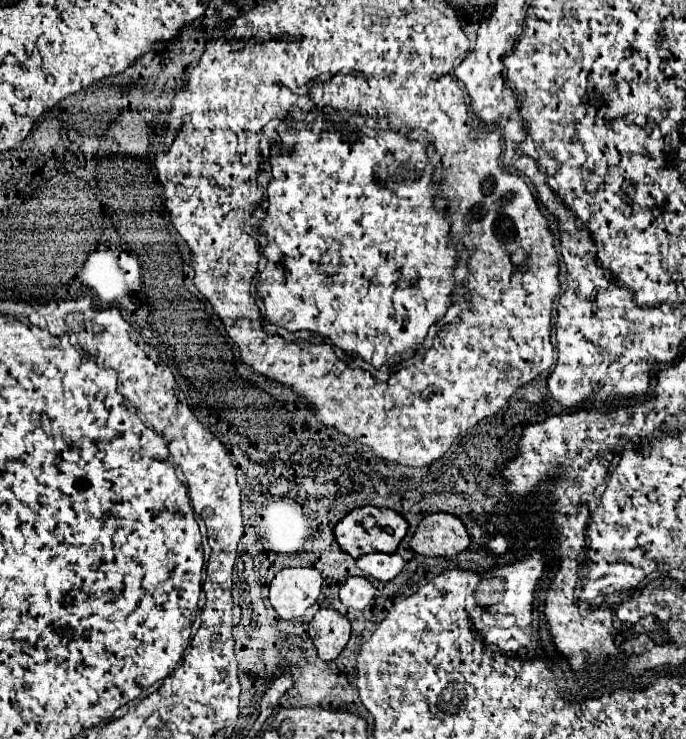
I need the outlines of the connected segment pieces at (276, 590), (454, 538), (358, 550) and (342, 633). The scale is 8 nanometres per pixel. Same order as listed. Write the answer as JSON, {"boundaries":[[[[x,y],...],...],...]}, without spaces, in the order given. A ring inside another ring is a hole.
{"boundaries":[[[[283,568],[269,586],[269,600],[283,620],[295,620],[319,600],[321,584],[315,568]]],[[[445,512],[425,516],[409,540],[413,552],[421,556],[455,556],[469,546],[469,534],[463,522]]],[[[363,506],[363,508],[355,508],[351,510],[333,530],[335,534],[335,542],[339,544],[339,548],[343,548],[343,552],[347,552],[353,558],[359,558],[363,554],[369,552],[385,552],[385,554],[393,554],[399,546],[399,542],[403,540],[403,536],[407,534],[407,520],[397,514],[395,510],[387,510],[387,508],[375,508],[375,506]],[[391,526],[393,532],[387,534],[383,528]]],[[[321,608],[315,614],[315,618],[307,624],[307,632],[317,648],[319,658],[325,662],[331,662],[347,646],[349,634],[351,634],[351,624],[337,610]]]]}

